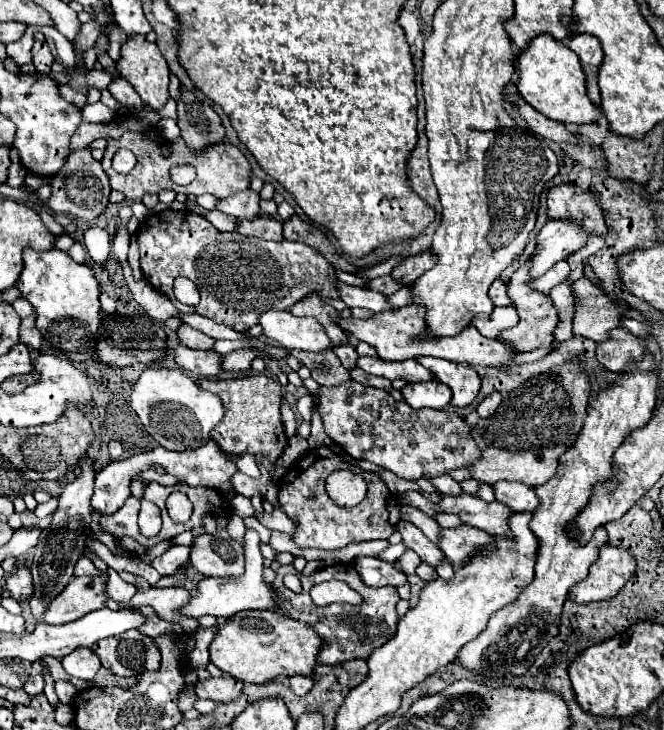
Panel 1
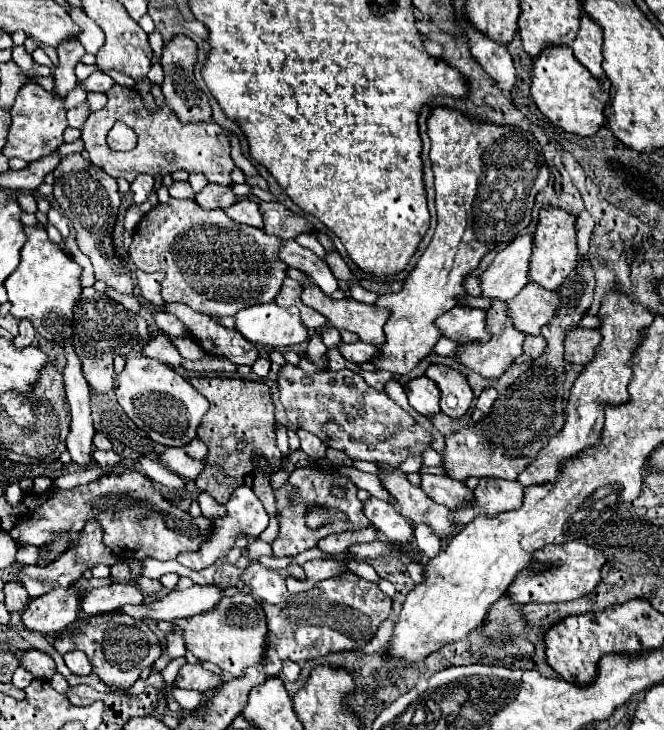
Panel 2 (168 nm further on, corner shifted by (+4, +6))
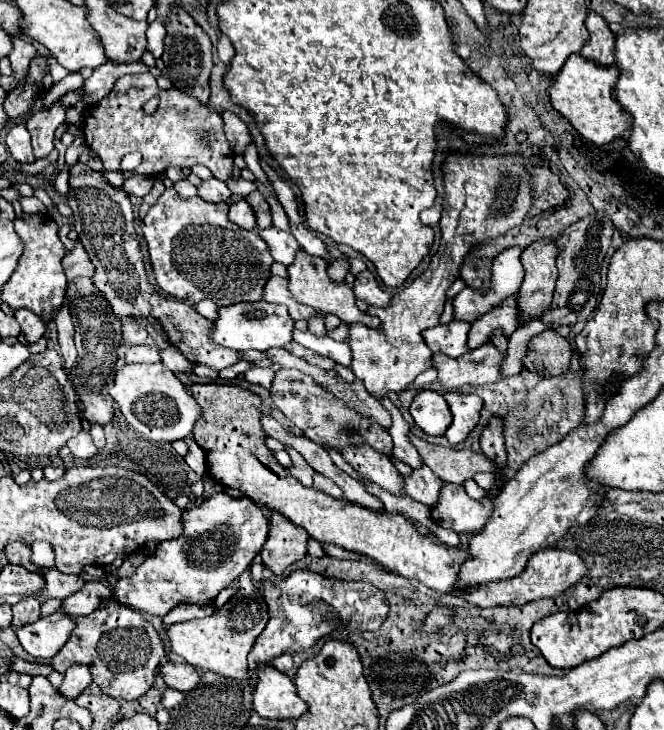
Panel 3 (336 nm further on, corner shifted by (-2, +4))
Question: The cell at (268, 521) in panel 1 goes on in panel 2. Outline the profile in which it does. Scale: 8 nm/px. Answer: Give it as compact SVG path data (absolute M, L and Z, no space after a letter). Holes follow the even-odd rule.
M248 486L236 488L234 494L230 496L230 500L224 504L224 508L226 508L226 516L212 520L214 532L210 532L210 536L206 536L206 542L200 544L198 552L182 552L182 556L176 558L180 564L188 566L192 570L202 570L202 568L214 564L216 560L226 558L228 552L232 550L234 542L238 540L238 536L258 538L266 530L266 526L268 526L268 514L266 514L262 502L256 498L256 494L252 492L252 488L248 488Z

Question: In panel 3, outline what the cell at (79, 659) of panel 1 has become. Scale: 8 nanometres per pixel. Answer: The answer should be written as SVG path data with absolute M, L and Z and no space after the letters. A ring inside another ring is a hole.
M72 664L68 670L66 670L66 678L60 686L60 694L64 698L70 698L74 700L88 684L92 682L92 676L90 676L90 670L86 664Z

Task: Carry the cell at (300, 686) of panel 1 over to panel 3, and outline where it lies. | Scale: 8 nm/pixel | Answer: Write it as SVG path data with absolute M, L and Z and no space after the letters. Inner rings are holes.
M282 654L282 656L274 658L274 660L272 660L272 666L278 668L280 672L288 674L288 672L292 670L292 666L294 666L294 662L292 662L292 654Z

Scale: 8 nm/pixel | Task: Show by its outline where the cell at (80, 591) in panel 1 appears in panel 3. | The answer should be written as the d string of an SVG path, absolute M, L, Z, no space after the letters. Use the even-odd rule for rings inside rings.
M64 612L42 616L28 626L20 626L16 636L22 648L36 658L54 658L74 630L74 618Z

